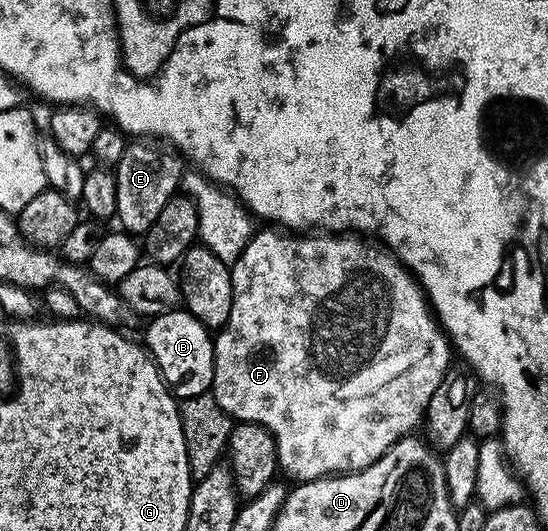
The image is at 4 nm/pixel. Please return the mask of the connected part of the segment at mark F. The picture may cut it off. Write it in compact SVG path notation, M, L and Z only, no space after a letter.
M288 230L268 231L272 232L257 231L255 235L253 235L251 242L246 246L246 250L242 250L242 254L236 259L236 263L231 265L234 302L230 306L230 318L226 322L226 326L219 329L214 336L212 346L212 353L214 354L214 374L212 375L212 387L210 389L212 397L216 399L218 406L222 406L222 410L226 410L232 415L233 421L246 424L260 424L271 434L276 443L276 463L279 471L283 473L283 475L285 472L286 475L293 476L293 481L303 482L305 480L317 480L323 476L335 476L346 472L357 472L366 466L370 466L378 458L382 458L382 454L386 454L386 450L390 450L390 446L394 446L398 443L403 436L413 435L413 433L417 431L416 427L421 427L424 413L428 410L430 394L434 394L434 390L438 390L438 382L442 382L442 378L447 374L450 367L450 361L448 361L450 341L448 337L444 335L444 330L440 327L429 305L428 297L424 295L424 289L421 288L416 277L408 271L406 265L396 257L392 249L385 248L383 244L373 242L371 239L361 238L356 234L293 234Z

